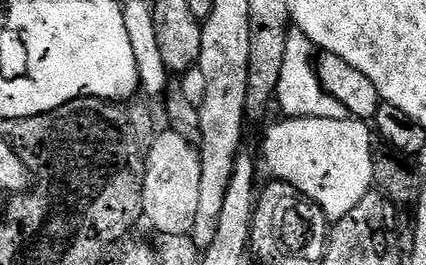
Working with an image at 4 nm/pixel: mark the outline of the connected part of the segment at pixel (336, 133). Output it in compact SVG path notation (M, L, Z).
M289 117L280 119L277 125L268 129L264 137L264 161L275 180L285 181L302 195L306 195L322 212L329 222L342 220L362 199L374 189L373 150L368 150L374 141L374 133L365 122L358 120L343 121L342 119L298 119Z

